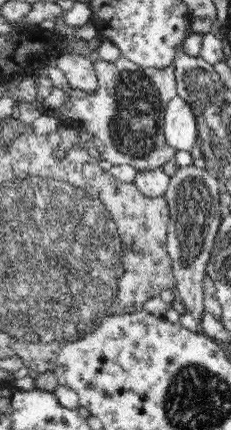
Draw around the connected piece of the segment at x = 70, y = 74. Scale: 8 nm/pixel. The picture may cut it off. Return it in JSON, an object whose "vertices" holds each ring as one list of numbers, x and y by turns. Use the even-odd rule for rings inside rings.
{"vertices":[[63,54,56,58,57,67,64,72,73,89,88,94,97,91,99,82,95,68,88,57,76,54]]}

